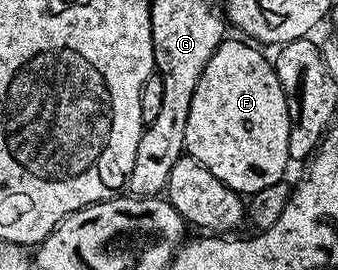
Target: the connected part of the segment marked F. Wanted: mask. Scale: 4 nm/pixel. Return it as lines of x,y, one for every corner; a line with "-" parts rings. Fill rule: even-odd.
229,36
219,44
211,60
207,60
207,68
203,68
199,84
195,84
195,96
191,96
191,112
187,112
185,149
188,157
203,164
211,176
223,180
223,184
242,196
252,196
286,177
285,165
291,162
289,113
285,93
279,84
279,76
273,70
272,61
268,57
265,59
257,51
260,49
256,45
237,38

